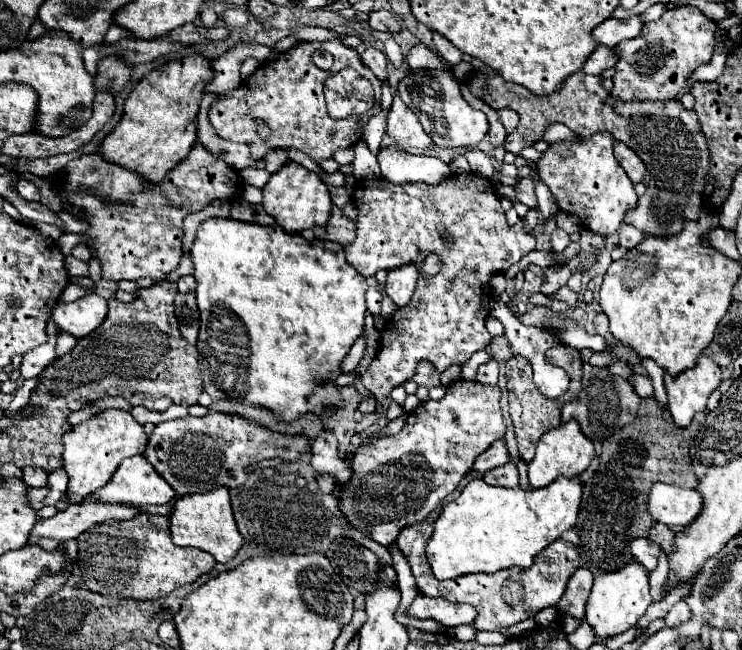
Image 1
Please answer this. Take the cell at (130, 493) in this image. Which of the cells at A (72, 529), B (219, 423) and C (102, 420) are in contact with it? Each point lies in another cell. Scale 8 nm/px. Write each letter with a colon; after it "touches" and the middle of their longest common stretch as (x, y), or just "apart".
A: touches (110, 502)
B: touches (159, 473)
C: touches (113, 475)

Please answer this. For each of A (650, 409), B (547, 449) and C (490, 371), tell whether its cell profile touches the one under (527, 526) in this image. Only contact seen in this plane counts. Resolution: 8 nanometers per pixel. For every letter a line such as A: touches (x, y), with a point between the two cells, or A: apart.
A: touches (579, 506)
B: touches (554, 480)
C: apart

